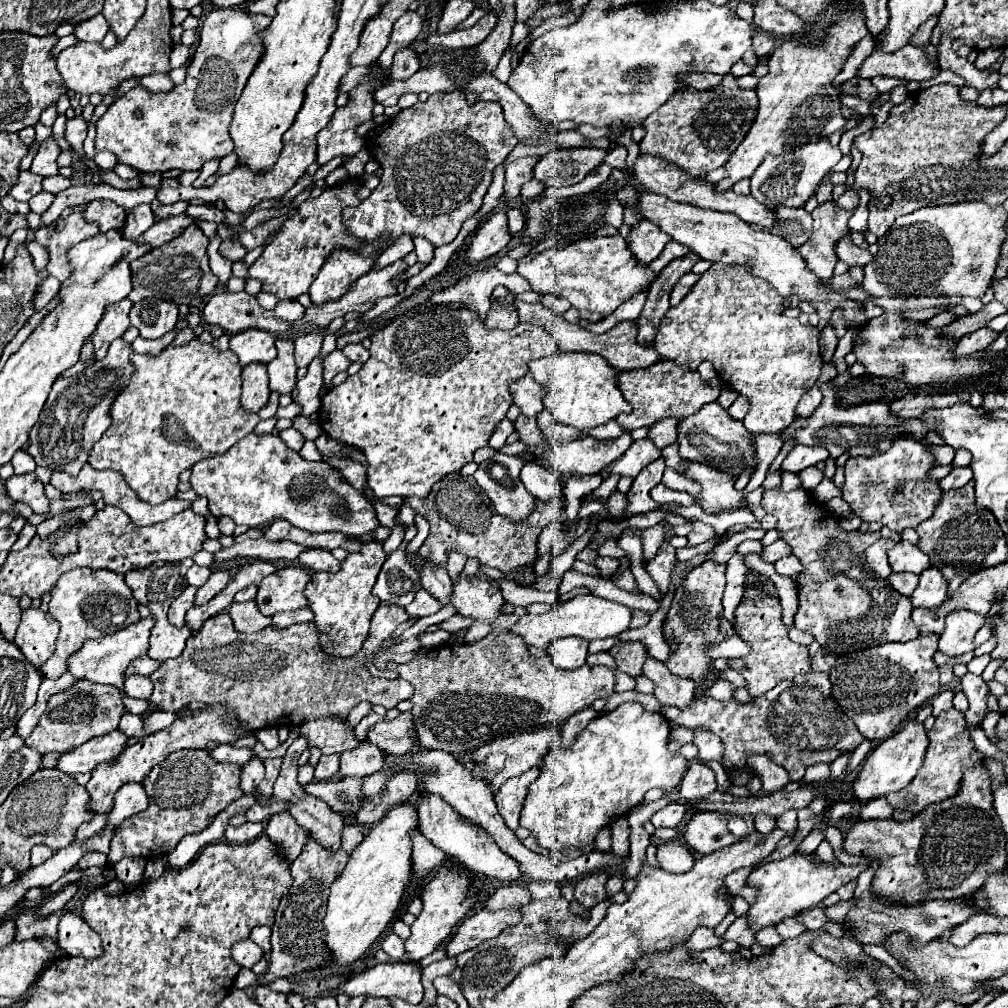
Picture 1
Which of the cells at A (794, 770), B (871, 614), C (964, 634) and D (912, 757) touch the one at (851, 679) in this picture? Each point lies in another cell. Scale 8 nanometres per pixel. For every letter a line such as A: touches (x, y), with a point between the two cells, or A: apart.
A: touches (842, 709)
B: touches (877, 645)
C: touches (937, 642)
D: touches (896, 731)

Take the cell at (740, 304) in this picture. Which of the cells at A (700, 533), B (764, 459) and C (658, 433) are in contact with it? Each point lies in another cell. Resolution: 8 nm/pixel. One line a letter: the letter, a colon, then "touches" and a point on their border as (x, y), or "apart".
A: apart
B: touches (768, 434)
C: apart

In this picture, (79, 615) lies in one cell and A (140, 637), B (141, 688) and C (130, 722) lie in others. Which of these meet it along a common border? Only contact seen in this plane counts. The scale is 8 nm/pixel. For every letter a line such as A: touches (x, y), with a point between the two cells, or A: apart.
A: touches (97, 638)
B: apart
C: apart

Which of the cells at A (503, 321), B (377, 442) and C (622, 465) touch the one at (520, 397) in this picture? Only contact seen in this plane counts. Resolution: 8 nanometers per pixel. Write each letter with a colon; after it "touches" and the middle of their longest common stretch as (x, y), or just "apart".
A: apart
B: touches (511, 383)
C: apart

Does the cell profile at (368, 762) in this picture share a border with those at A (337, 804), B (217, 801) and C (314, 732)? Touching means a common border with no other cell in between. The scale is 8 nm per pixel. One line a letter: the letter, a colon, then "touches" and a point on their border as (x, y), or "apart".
A: touches (348, 777)
B: apart
C: touches (352, 749)

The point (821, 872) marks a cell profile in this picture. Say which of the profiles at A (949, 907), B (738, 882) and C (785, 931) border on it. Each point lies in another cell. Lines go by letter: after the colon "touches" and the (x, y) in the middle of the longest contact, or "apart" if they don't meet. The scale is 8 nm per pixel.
A: touches (854, 865)
B: touches (751, 886)
C: touches (783, 919)

